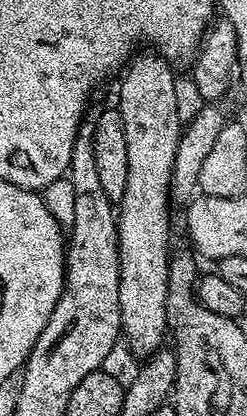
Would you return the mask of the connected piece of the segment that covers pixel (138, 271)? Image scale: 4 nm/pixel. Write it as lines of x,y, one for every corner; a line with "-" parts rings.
136,54
126,64
125,70
122,72
122,75
124,74
123,80
119,83
119,103
117,103
117,109
121,113
121,121
125,121
125,150
129,152
129,177
127,178
123,198
118,200
117,203
117,226
119,229
119,304
121,305
121,325
123,326
121,335
126,345
131,348
132,354
136,357
150,357
154,355
156,351
164,346
163,335
165,337
168,334
165,305
168,266
171,259
169,258
171,255
171,203
173,204
171,174
175,168
179,138
183,135
183,128
185,126
184,120
179,120
179,95
175,92
174,73
167,68
170,66
158,54
147,54
151,55

